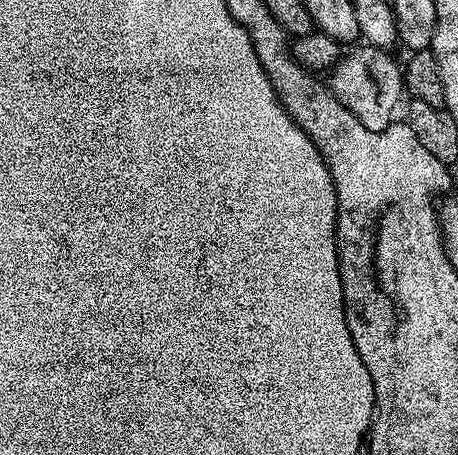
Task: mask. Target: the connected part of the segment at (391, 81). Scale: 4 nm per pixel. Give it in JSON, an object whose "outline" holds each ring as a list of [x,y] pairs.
{"outline":[[[360,44],[343,55],[339,62],[330,70],[332,82],[330,81],[330,89],[335,95],[337,102],[342,103],[344,107],[353,114],[366,128],[370,128],[370,132],[382,132],[393,125],[396,114],[396,105],[400,102],[400,97],[405,97],[404,89],[404,71],[401,63],[396,63],[396,58],[387,49],[371,44]]]}

